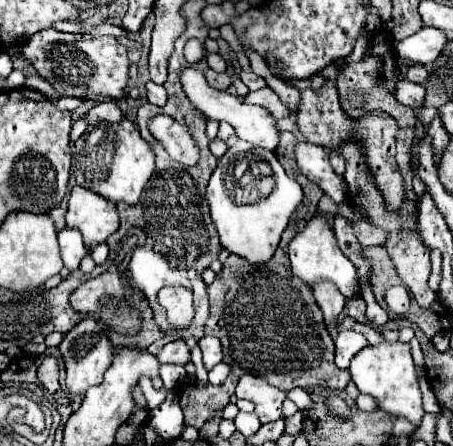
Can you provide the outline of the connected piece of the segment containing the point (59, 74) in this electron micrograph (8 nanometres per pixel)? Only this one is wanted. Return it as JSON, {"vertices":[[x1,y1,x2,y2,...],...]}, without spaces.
{"vertices":[[48,28,26,40,22,54,36,68,36,72,52,84,58,96,100,96,108,100,122,100,126,96,124,88,128,84,128,52,114,36,66,34]]}

